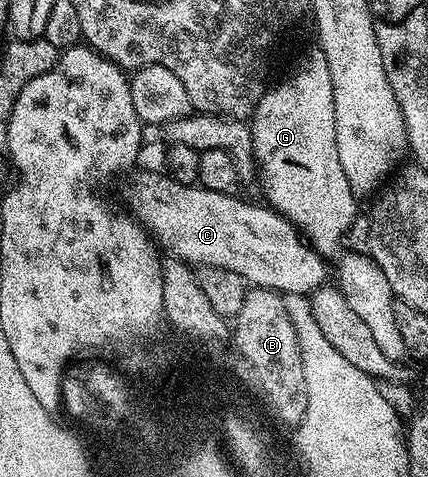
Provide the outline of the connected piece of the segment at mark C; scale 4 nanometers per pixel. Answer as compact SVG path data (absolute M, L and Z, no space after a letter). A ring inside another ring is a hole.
M141 172L129 184L125 192L125 200L129 203L128 211L138 224L153 237L162 249L177 255L178 261L190 266L205 268L222 268L239 274L246 285L269 288L291 296L308 297L326 283L331 276L331 268L326 257L318 254L313 245L294 228L293 223L285 216L280 216L272 208L261 204L248 204L240 200L240 195L219 194L215 190L207 190L192 184L175 182L167 174L157 172Z

